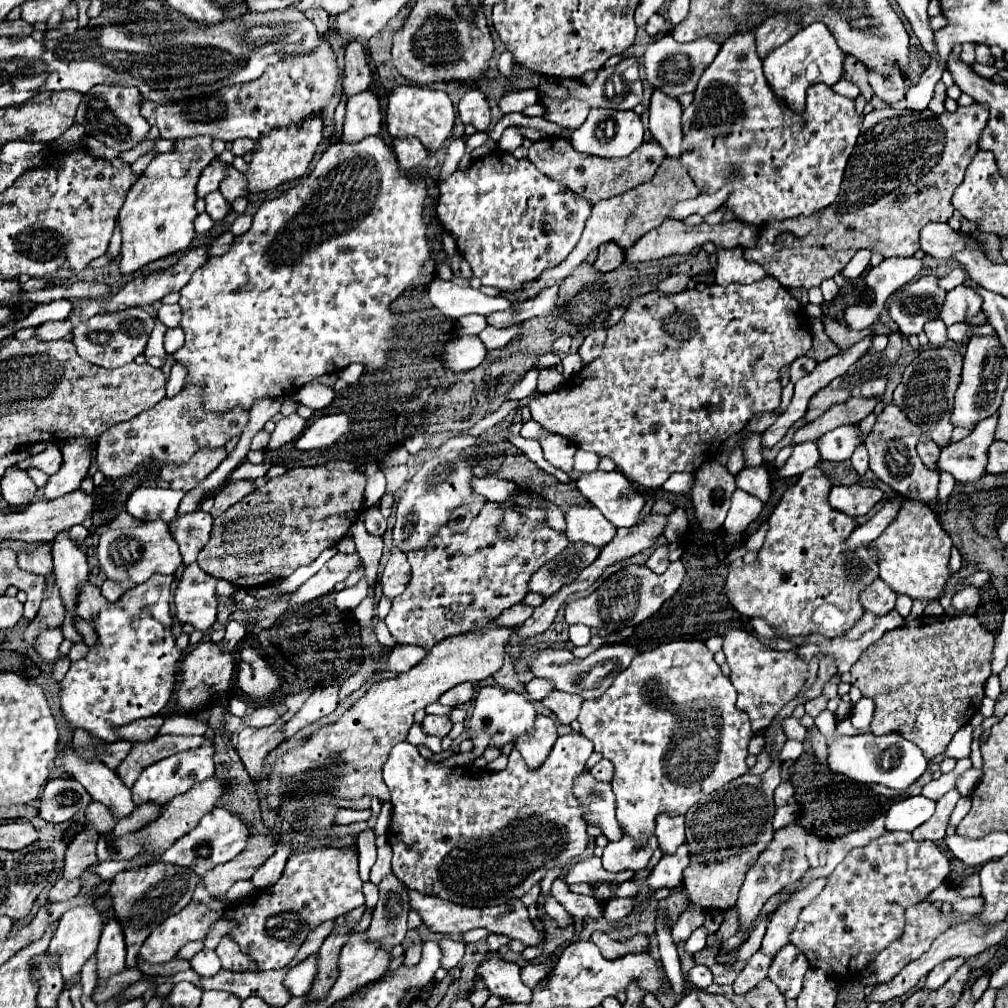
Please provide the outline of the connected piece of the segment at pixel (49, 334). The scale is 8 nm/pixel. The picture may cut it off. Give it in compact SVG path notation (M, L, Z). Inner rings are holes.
M47 321L43 325L39 325L37 329L37 337L41 337L43 341L53 341L53 339L65 339L71 333L71 323L69 321Z

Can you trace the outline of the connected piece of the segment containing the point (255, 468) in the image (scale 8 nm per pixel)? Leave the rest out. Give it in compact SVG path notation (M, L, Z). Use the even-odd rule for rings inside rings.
M243 461L231 475L229 475L229 481L237 481L237 479L257 479L257 477L263 477L267 473L269 465L265 463L259 463L259 465L251 465L247 461Z

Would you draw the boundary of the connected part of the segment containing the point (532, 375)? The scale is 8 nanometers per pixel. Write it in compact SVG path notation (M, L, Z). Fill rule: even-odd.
M531 369L531 371L527 371L527 375L525 375L525 379L521 379L511 391L509 391L509 395L507 395L507 399L523 399L523 397L527 397L527 395L531 395L533 391L537 391L537 369Z

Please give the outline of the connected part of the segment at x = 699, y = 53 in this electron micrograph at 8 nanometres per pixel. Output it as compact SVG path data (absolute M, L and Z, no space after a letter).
M663 35L659 39L653 39L643 55L643 69L645 69L645 79L653 89L663 91L669 97L679 97L683 93L695 91L697 81L701 73L711 65L719 51L721 43L715 37L701 37L689 43L677 43L671 35Z

